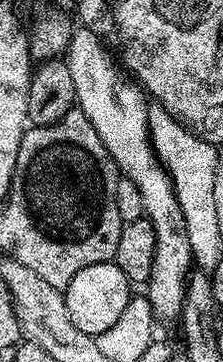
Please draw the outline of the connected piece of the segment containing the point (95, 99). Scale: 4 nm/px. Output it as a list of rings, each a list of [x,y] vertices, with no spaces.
[[[79,27],[75,31],[64,59],[68,70],[72,70],[72,82],[76,82],[77,107],[82,109],[88,122],[96,126],[96,134],[100,134],[100,142],[104,142],[108,154],[112,154],[119,173],[134,183],[146,211],[143,212],[145,219],[150,220],[156,230],[156,258],[148,281],[148,295],[155,317],[159,321],[177,321],[182,314],[186,277],[192,271],[194,255],[184,226],[184,214],[180,214],[180,202],[150,140],[148,103],[142,98],[143,89],[127,75],[115,53],[87,28]]]

